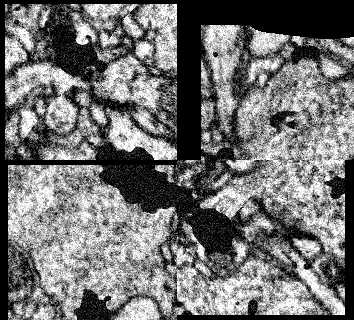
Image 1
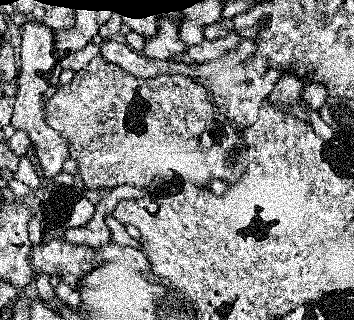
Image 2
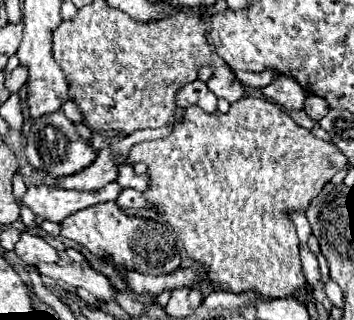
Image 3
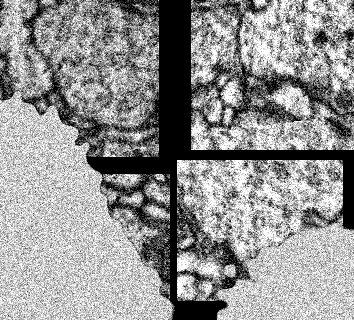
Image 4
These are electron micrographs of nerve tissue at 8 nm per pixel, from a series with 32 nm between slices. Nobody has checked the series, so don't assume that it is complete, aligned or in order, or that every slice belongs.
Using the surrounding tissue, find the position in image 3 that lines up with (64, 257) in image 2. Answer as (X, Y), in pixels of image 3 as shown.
(51, 203)

